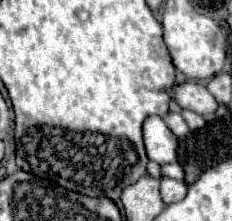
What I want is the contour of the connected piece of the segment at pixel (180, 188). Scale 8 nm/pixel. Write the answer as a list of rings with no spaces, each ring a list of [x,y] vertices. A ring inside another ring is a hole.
[[[163,178],[161,180],[161,198],[165,204],[173,204],[183,200],[187,194],[187,184],[173,180],[173,178]]]

